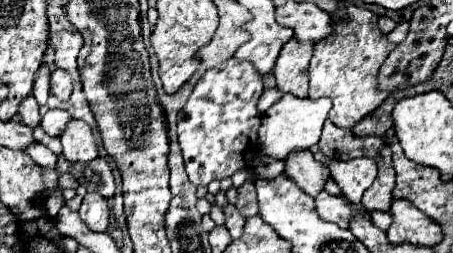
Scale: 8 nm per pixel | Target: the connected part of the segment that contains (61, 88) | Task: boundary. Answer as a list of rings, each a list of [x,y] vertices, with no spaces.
[[[53,70],[53,78],[51,78],[51,94],[55,94],[61,102],[69,100],[73,92],[73,80],[69,76],[69,72],[65,70]]]

